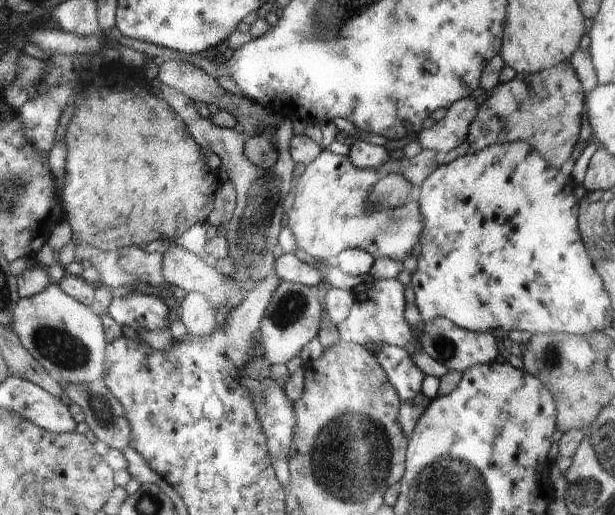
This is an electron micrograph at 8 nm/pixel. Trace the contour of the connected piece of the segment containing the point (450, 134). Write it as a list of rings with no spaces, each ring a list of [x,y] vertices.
[[[475,96],[458,100],[446,112],[433,128],[425,130],[419,140],[423,149],[434,150],[440,156],[453,151],[459,144],[465,142],[469,136],[470,124],[474,122],[479,111],[479,104],[475,102]]]

